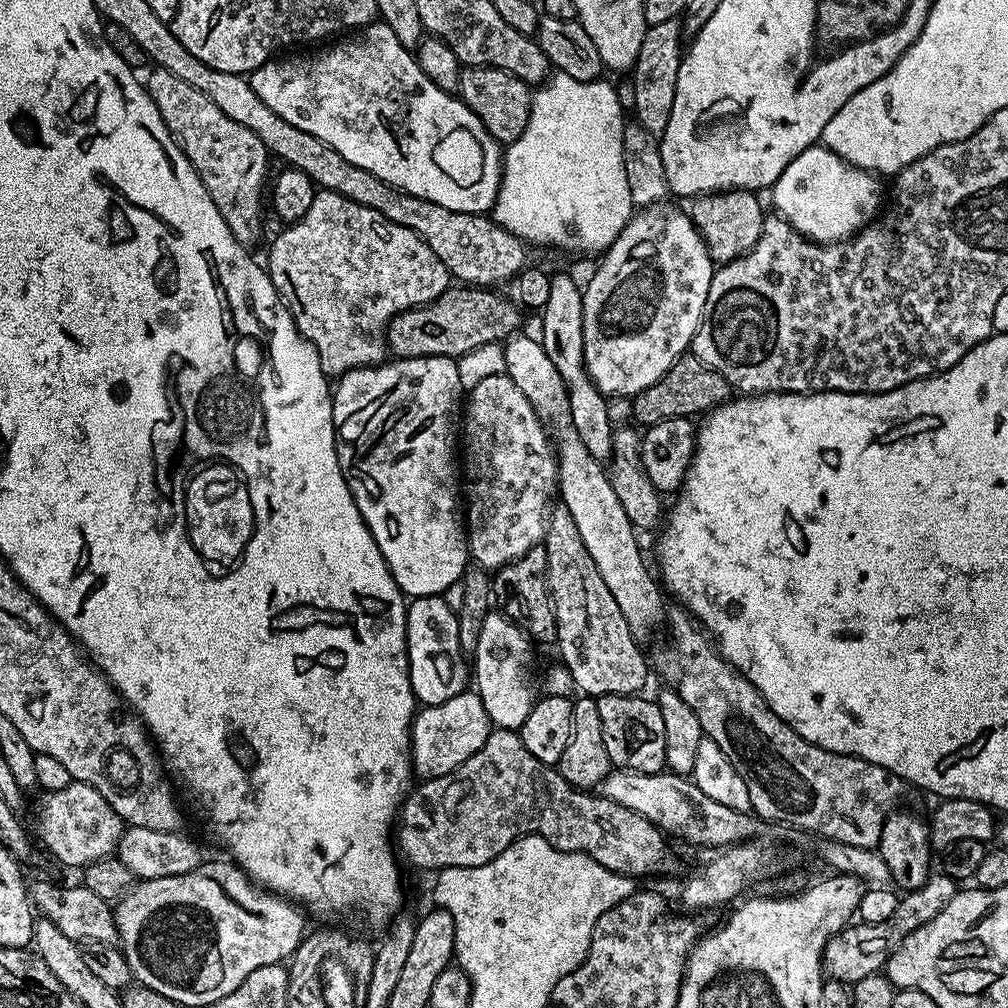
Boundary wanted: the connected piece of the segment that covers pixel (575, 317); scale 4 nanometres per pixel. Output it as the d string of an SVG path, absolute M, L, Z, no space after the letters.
M555 273L550 282L550 294L546 298L546 306L539 313L542 318L542 340L547 357L554 362L568 388L570 413L573 424L583 445L590 450L593 458L601 462L611 461L612 434L614 425L610 422L608 400L604 393L596 389L596 384L588 376L584 368L584 294L581 285L566 273Z

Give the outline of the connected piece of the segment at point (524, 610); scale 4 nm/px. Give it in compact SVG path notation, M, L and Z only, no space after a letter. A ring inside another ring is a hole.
M543 543L526 550L522 558L495 569L491 577L491 595L499 611L520 627L537 645L556 644L556 612L552 609L552 598L548 590L548 563Z

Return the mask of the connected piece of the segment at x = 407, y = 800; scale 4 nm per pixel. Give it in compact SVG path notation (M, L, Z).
M493 727L491 734L486 738L485 745L476 754L468 758L466 762L458 766L457 769L454 769L449 776L425 779L413 787L411 793L405 796L403 804L400 805L398 827L395 829L394 836L398 841L399 855L403 859L405 856L416 868L432 868L431 870L482 866L486 862L498 858L498 854L502 854L502 850L509 848L521 836L541 836L563 852L585 852L590 858L594 858L594 862L606 866L606 870L614 870L623 876L633 878L641 878L640 876L664 876L667 872L672 872L676 868L676 860L672 857L671 850L668 849L666 842L668 840L665 833L648 821L646 817L635 813L632 809L627 809L626 806L620 806L618 802L607 800L602 795L589 794L587 791L573 788L571 784L566 782L566 778L562 778L560 771L553 767L553 765L538 762L538 758L534 758L534 754L530 754L530 750L526 750L526 746L522 746L522 738L519 731L497 727Z

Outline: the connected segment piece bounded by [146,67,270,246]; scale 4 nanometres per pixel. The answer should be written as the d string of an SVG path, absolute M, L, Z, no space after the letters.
M153 67L151 71L148 80L146 76L146 87L154 106L158 106L158 114L162 114L162 122L166 122L176 145L184 151L186 158L200 175L214 206L218 206L218 214L222 214L226 226L230 226L230 234L234 234L239 244L252 246L260 236L260 203L263 200L265 203L266 200L264 175L268 172L268 160L270 161L268 149L246 126L238 126L238 122L226 118L226 114L222 114L222 110L218 110L218 106L214 106L214 102L210 102L210 98L202 94L202 90L194 90L190 82L182 82L182 78L170 74L170 70L165 68Z

